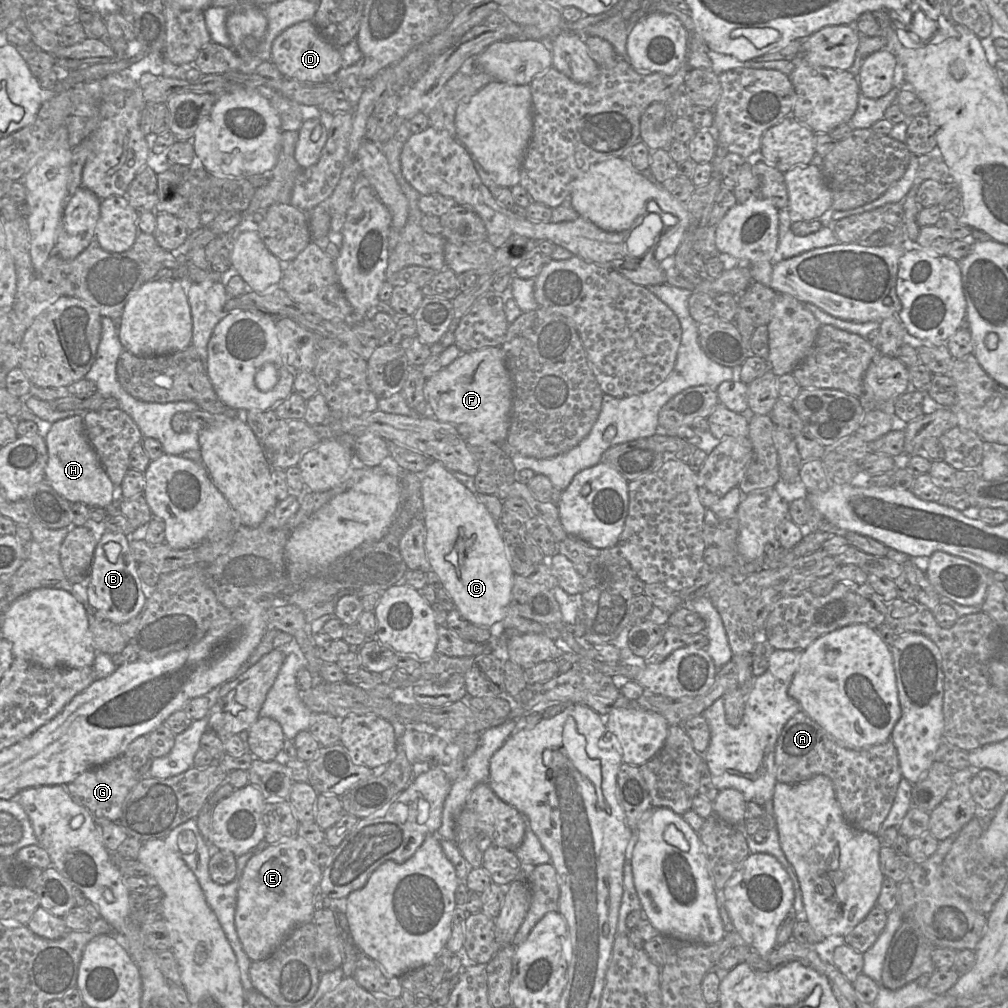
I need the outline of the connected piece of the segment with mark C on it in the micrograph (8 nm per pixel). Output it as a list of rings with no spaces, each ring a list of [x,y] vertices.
[[[432,461],[421,474],[421,484],[422,520],[427,531],[425,549],[431,569],[438,575],[461,616],[476,626],[489,629],[505,618],[511,603],[514,572],[504,538],[487,508],[442,463]]]

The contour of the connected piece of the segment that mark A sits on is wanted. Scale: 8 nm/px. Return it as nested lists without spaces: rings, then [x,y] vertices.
[[[798,711],[784,725],[775,745],[775,773],[778,782],[795,784],[822,774],[833,783],[836,798],[846,820],[855,828],[876,834],[894,802],[902,773],[898,753],[891,739],[870,748],[848,749],[836,744],[804,711]]]

